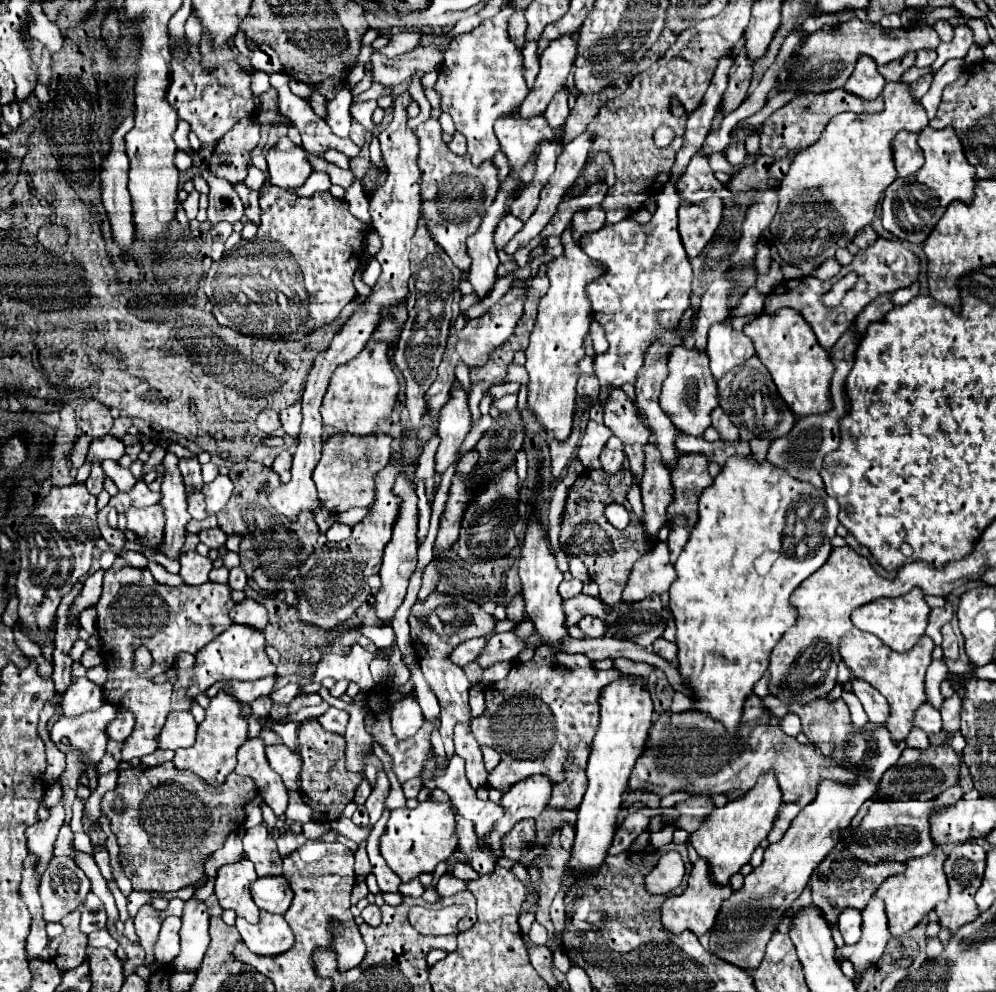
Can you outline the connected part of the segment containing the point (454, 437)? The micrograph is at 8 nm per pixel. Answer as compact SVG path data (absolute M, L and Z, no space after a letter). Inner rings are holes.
M456 379L448 403L438 413L438 435L440 435L440 447L436 453L438 473L444 473L446 467L456 461L456 453L470 431L470 421L472 417L468 409L468 393Z

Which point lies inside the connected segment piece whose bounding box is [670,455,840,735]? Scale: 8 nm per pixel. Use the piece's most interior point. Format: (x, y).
(730, 602)

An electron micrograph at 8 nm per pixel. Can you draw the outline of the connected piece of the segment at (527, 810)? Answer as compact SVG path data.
M532 775L520 783L516 783L508 793L504 793L500 805L504 807L502 819L496 821L494 831L484 839L488 849L496 857L504 857L502 853L502 837L522 819L536 819L550 797L550 781L544 775Z

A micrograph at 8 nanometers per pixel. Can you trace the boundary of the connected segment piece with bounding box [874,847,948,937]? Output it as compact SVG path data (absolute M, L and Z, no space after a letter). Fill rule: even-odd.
M936 847L930 855L924 857L916 857L914 861L908 861L908 869L904 871L904 875L896 875L890 877L888 881L884 881L878 889L876 889L876 897L880 897L886 905L886 915L888 915L888 929L892 937L902 937L906 935L912 927L916 927L934 907L938 901L946 901L948 899L948 883L946 883L946 875L944 875L944 865L946 855L940 847Z

